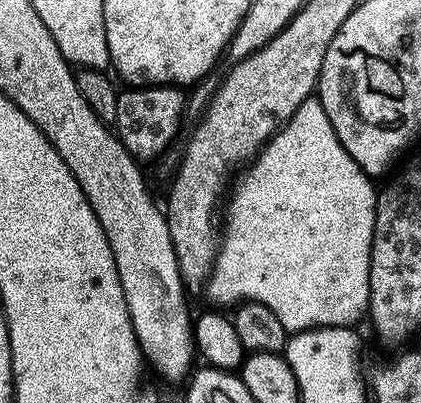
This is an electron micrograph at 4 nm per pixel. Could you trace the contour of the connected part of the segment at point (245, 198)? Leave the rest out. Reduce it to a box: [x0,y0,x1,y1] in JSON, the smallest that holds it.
[205,100,379,332]

